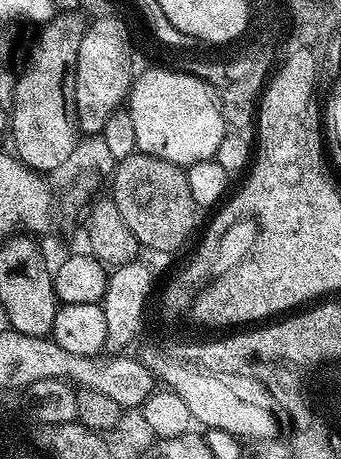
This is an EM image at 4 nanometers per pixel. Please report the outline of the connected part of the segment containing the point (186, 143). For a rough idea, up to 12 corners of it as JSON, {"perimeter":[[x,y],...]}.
{"perimeter":[[160,65],[126,100],[137,152],[215,159],[226,127],[208,84]]}

